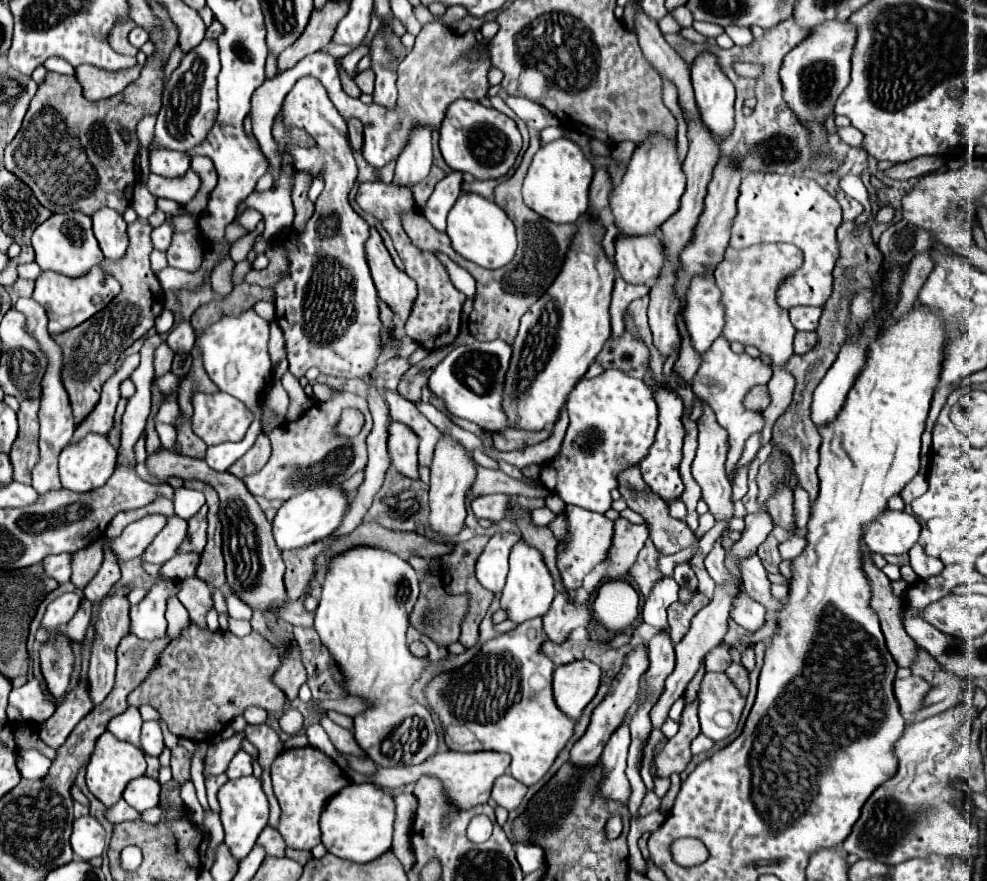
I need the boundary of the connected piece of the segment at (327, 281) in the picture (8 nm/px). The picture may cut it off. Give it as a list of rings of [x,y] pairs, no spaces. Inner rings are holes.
[[[312,76],[300,78],[294,88],[288,92],[284,104],[284,126],[286,128],[300,128],[306,130],[314,138],[314,146],[290,146],[290,154],[294,158],[292,166],[296,172],[308,172],[312,178],[322,176],[324,180],[324,190],[316,202],[314,216],[308,220],[304,232],[294,232],[292,228],[282,230],[278,236],[274,236],[274,244],[284,250],[288,258],[288,272],[284,278],[280,278],[274,286],[274,304],[276,304],[276,322],[280,324],[284,336],[286,336],[286,350],[288,350],[288,362],[290,362],[290,372],[296,378],[302,378],[306,370],[318,368],[322,374],[336,376],[336,378],[362,378],[368,386],[368,404],[370,412],[374,418],[374,428],[368,434],[368,464],[366,464],[366,476],[364,482],[358,486],[358,494],[352,500],[352,506],[348,508],[348,518],[340,524],[340,530],[336,530],[336,536],[340,534],[350,534],[366,516],[368,506],[372,504],[374,494],[380,490],[384,474],[390,466],[388,450],[386,450],[386,438],[388,438],[388,424],[390,424],[390,414],[388,414],[388,404],[380,394],[376,394],[376,386],[370,378],[378,356],[382,354],[382,324],[378,318],[378,296],[374,282],[370,278],[370,270],[364,258],[364,242],[368,240],[368,222],[350,206],[350,190],[356,182],[358,166],[352,156],[352,148],[348,144],[348,126],[346,120],[340,116],[332,100],[328,98],[326,88],[322,86],[320,80]]]

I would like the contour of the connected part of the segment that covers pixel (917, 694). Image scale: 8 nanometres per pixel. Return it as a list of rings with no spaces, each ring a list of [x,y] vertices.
[[[910,676],[906,680],[896,678],[894,680],[894,696],[898,700],[900,712],[904,716],[918,712],[928,690],[930,690],[930,684],[926,684],[926,680],[918,678],[918,676]]]

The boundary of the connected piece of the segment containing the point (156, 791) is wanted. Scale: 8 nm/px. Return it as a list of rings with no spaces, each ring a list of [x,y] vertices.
[[[148,776],[136,778],[126,786],[126,802],[136,808],[138,812],[144,812],[148,808],[154,808],[160,804],[160,784],[158,780],[152,780]]]

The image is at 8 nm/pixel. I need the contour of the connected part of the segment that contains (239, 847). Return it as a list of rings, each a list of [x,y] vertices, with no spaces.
[[[244,776],[244,778],[228,780],[218,792],[218,802],[222,806],[220,818],[222,818],[222,824],[224,824],[224,832],[226,832],[224,842],[230,848],[230,852],[234,854],[234,858],[242,860],[242,858],[248,856],[258,834],[268,824],[268,812],[270,812],[268,810],[268,798],[266,798],[262,784],[256,776]]]

